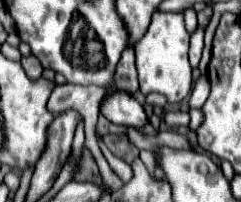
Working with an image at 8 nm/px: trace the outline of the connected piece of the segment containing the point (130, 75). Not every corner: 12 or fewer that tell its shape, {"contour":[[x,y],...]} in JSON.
{"contour":[[126,48],[116,68],[118,90],[134,94],[140,88],[134,50]]}

